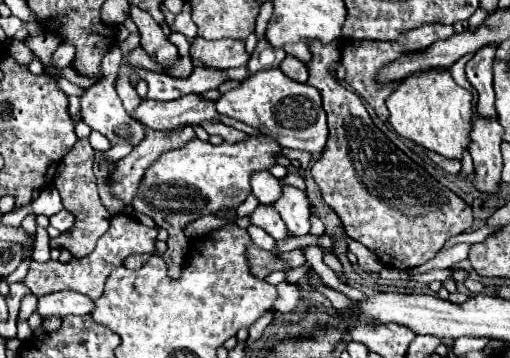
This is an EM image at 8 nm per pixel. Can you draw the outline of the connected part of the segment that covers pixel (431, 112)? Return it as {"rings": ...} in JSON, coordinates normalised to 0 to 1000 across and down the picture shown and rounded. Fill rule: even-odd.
{"rings":[[[878,190],[831,196],[796,212],[765,263],[757,296],[765,307],[761,341],[788,385],[804,385],[871,441],[906,441],[925,352],[925,263],[890,229]]]}

